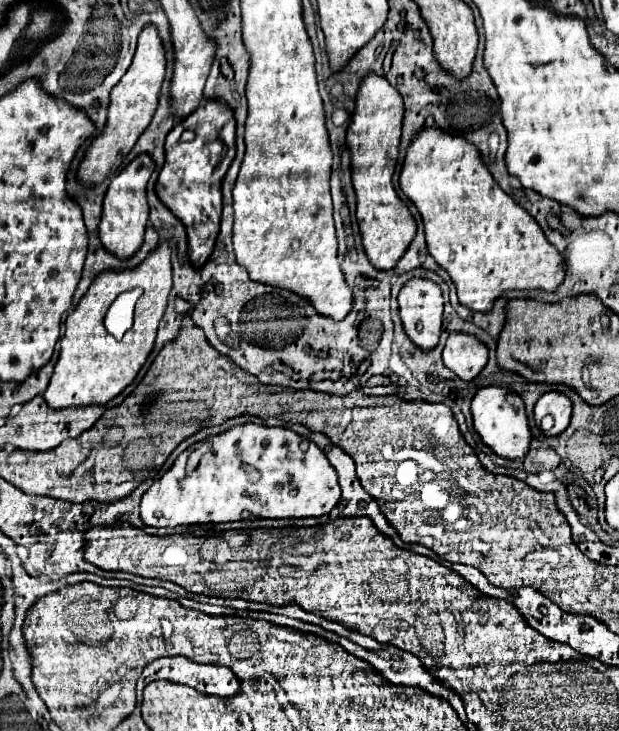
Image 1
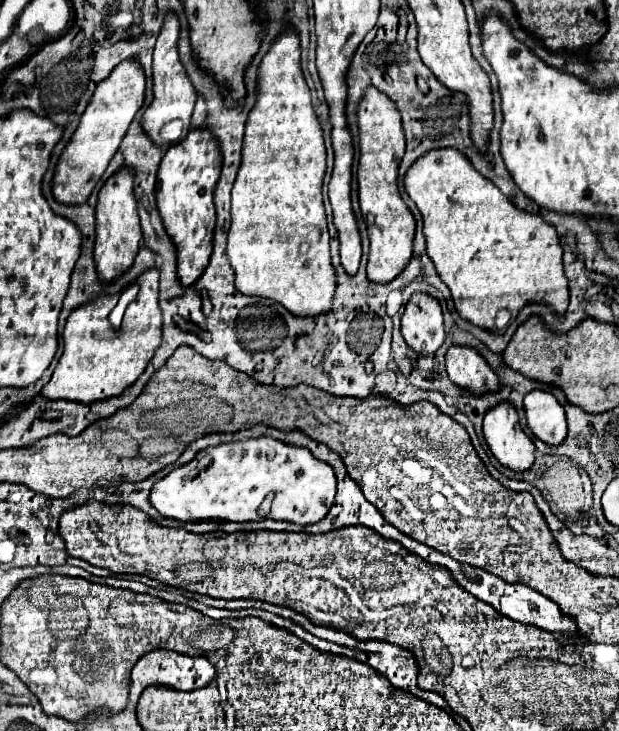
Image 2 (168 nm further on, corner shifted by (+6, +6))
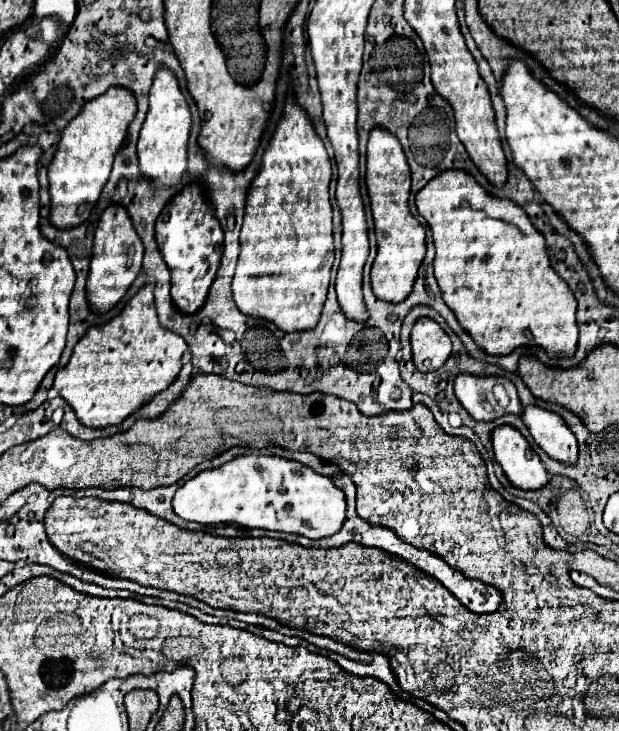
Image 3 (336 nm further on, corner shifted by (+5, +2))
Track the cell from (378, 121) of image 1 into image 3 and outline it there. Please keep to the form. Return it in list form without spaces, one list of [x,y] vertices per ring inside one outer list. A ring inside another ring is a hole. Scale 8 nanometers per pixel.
[[[375,128],[367,144],[367,190],[371,198],[371,210],[377,232],[377,258],[371,268],[371,286],[379,300],[403,302],[417,280],[419,266],[425,258],[425,228],[409,212],[407,200],[411,192],[411,172],[405,152],[399,140],[383,130]]]

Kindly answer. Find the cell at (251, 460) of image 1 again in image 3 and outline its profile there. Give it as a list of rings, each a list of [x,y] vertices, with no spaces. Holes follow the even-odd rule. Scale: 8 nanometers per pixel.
[[[237,456],[221,468],[208,469],[187,480],[173,498],[177,516],[199,524],[239,524],[293,532],[305,538],[337,534],[345,522],[345,494],[331,478],[321,476],[299,462],[277,456]],[[293,470],[301,470],[295,474]]]

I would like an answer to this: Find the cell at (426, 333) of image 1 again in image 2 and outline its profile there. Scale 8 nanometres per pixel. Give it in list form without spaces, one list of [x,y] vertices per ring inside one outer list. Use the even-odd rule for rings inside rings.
[[[422,292],[410,296],[402,314],[402,336],[406,344],[420,354],[432,354],[442,346],[442,308],[434,296]]]

